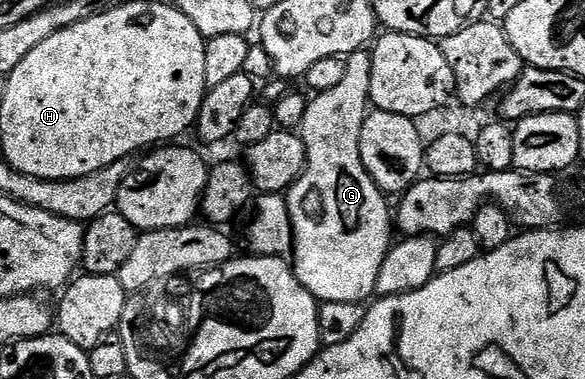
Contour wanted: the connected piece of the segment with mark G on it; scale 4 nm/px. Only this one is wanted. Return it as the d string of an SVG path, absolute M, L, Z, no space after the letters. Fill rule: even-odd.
M366 50L351 52L345 57L344 79L332 86L332 90L317 93L314 100L307 103L300 125L300 135L306 143L306 169L285 193L294 231L292 267L298 281L319 302L361 304L369 301L375 295L376 274L380 274L380 266L384 266L384 258L392 247L392 208L386 205L387 193L382 192L376 182L372 182L370 172L364 170L364 162L360 158L360 130L366 121L370 104L370 58L371 53Z

